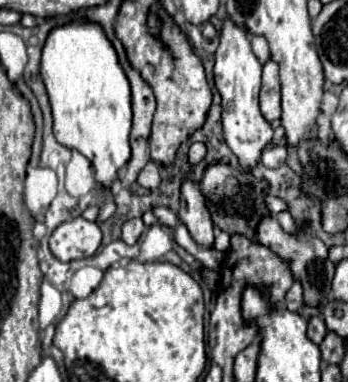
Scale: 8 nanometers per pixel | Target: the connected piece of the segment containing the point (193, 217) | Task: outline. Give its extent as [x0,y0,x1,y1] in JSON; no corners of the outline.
[177,179,213,247]

